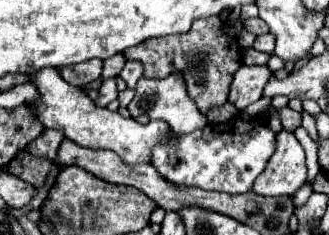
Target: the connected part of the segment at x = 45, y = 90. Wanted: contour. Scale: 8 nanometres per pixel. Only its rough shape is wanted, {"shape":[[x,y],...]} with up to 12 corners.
{"shape":[[57,68],[33,76],[45,128],[127,164],[153,164],[175,136],[97,106]]}

